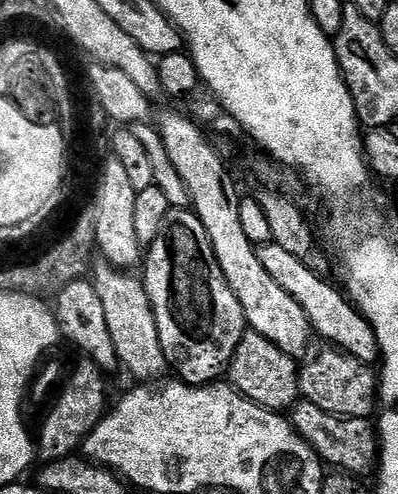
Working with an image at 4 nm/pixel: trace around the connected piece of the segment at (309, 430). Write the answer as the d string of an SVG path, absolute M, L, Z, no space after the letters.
M301 399L291 408L291 422L299 437L303 437L303 441L315 449L322 464L354 477L374 474L379 462L379 440L369 419L344 419L319 409L319 405L311 405L311 401Z

